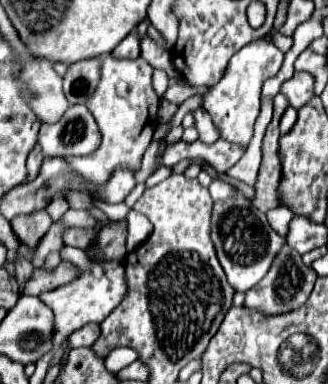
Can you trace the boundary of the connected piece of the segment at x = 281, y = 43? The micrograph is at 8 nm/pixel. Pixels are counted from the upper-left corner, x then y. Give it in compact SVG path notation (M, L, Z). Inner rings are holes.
M274 22L274 28L272 28L272 32L270 32L270 34L272 34L272 42L276 44L276 48L278 48L278 50L288 52L288 50L290 50L290 46L292 46L292 38L282 36L278 30L280 30L280 24L276 24L276 22Z

